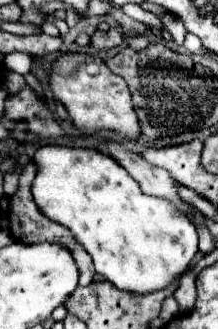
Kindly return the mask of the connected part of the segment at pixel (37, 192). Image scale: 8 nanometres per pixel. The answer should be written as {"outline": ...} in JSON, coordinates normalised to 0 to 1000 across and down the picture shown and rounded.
{"outline":[[[211,441],[165,459],[156,489],[174,502],[174,526],[147,562],[147,593],[183,641],[211,660],[312,690],[358,720],[358,733],[431,787],[440,830],[477,836],[541,878],[633,897],[743,884],[780,866],[817,872],[826,842],[853,830],[872,793],[908,769],[908,708],[881,672],[853,672],[853,660],[817,660],[817,647],[780,635],[780,617],[743,611],[734,599],[688,599],[651,587],[642,562],[578,526],[550,495],[431,453]]]}

